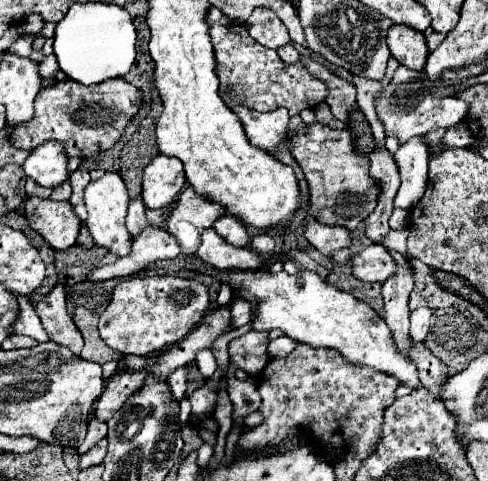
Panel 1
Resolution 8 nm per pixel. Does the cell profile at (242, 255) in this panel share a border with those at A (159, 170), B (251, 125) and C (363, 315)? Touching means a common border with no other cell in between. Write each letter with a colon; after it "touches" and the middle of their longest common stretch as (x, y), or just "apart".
A: apart
B: apart
C: touches (246, 269)

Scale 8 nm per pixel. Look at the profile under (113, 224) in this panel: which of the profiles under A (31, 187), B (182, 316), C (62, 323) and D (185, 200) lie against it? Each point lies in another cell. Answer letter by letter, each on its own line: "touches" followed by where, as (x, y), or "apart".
A: apart
B: apart
C: apart
D: apart

